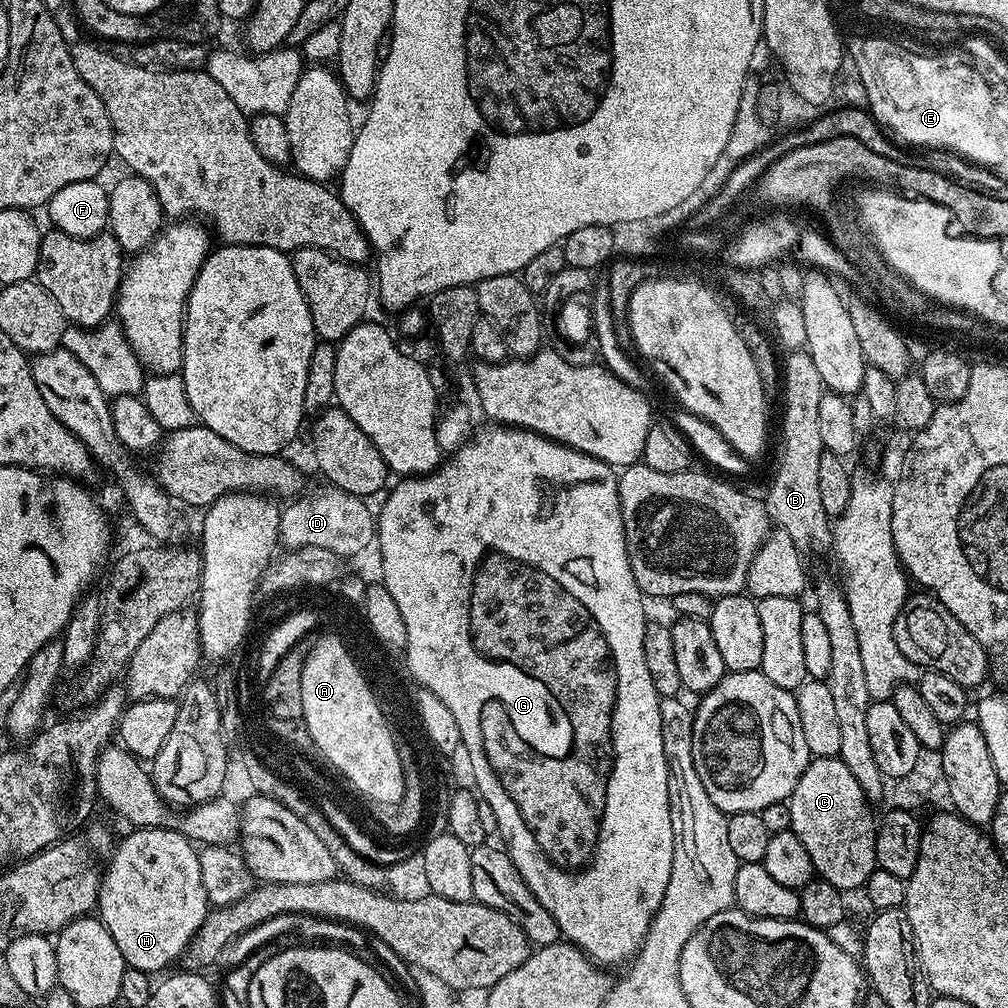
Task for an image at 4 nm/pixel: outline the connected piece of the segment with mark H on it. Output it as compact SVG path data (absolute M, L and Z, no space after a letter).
M136 828L117 846L106 868L99 877L98 919L114 938L125 965L155 974L170 960L177 961L210 911L193 841L172 828Z

